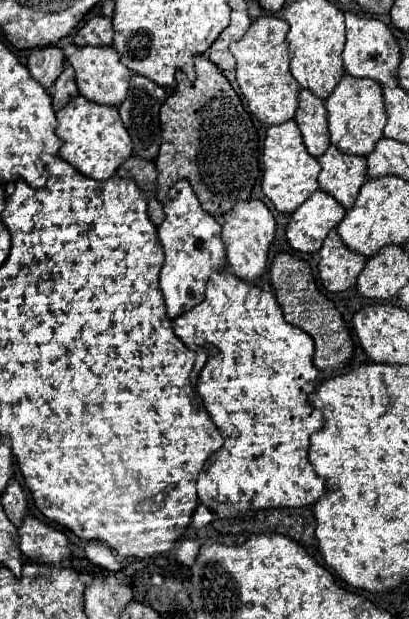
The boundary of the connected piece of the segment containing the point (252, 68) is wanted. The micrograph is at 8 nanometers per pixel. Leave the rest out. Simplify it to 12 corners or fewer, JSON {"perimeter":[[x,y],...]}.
{"perimeter":[[261,16],[231,44],[251,114],[293,120],[301,86],[289,72],[289,26]]}

